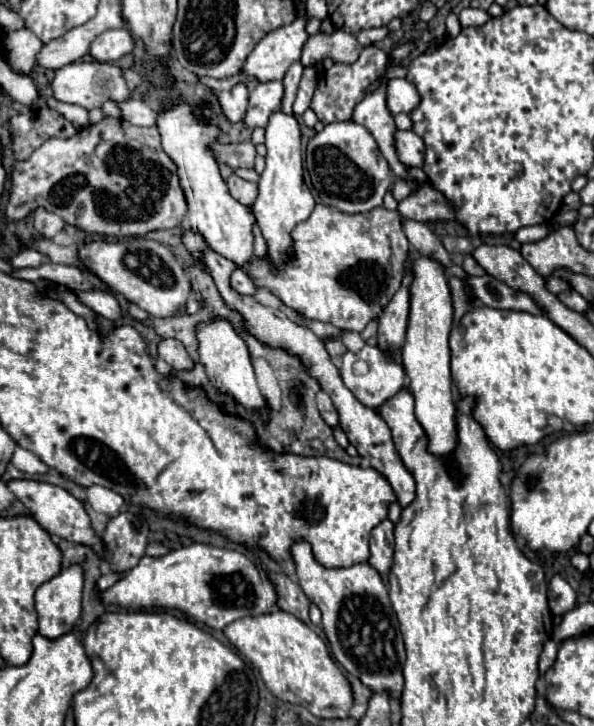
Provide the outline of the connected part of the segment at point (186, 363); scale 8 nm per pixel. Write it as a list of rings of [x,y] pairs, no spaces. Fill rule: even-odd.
[[[163,338],[157,346],[157,356],[161,360],[165,360],[171,368],[177,368],[177,370],[191,368],[191,358],[189,358],[185,346],[175,338]]]

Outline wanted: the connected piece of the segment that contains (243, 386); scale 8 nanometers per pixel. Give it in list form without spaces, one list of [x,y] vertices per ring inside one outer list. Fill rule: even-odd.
[[[223,318],[213,320],[211,324],[199,324],[197,326],[197,340],[199,340],[199,360],[205,366],[207,376],[213,382],[213,386],[219,388],[221,392],[233,394],[243,406],[257,408],[265,416],[265,412],[267,412],[265,398],[263,398],[263,394],[261,394],[261,390],[257,386],[247,346],[237,336],[233,326]]]

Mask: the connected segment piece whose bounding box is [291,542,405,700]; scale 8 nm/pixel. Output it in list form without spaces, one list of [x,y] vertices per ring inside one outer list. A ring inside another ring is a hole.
[[[307,542],[293,544],[291,552],[297,566],[299,586],[323,612],[323,632],[337,662],[351,676],[357,676],[367,688],[371,688],[371,692],[389,692],[389,698],[399,700],[405,648],[381,574],[369,562],[353,564],[349,568],[325,568],[315,562]],[[397,660],[399,668],[395,668]]]

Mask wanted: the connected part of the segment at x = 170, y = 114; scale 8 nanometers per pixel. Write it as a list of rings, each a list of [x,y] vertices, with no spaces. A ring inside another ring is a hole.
[[[165,98],[161,102],[161,110],[157,112],[155,126],[161,134],[163,150],[177,166],[179,182],[187,200],[187,218],[191,228],[201,232],[207,244],[227,260],[235,262],[237,266],[247,264],[253,258],[251,228],[255,224],[255,218],[229,194],[227,184],[219,174],[219,162],[215,160],[211,146],[219,140],[221,128],[217,128],[209,118],[197,116],[195,106],[187,104],[183,98]]]

